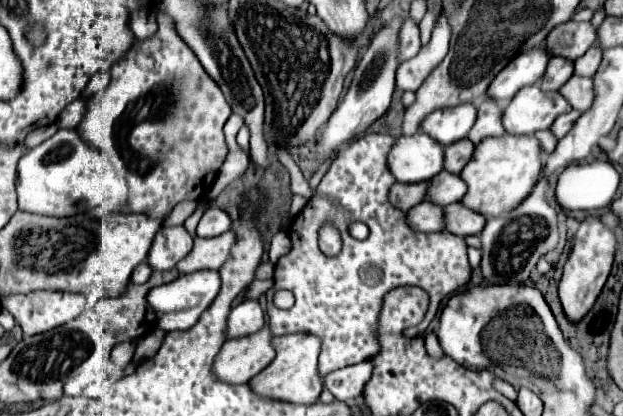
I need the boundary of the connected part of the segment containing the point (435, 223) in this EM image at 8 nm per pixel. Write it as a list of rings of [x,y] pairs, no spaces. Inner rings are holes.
[[[423,200],[421,204],[417,204],[405,214],[407,224],[417,232],[441,232],[443,230],[441,216],[443,216],[441,206],[427,200]]]

